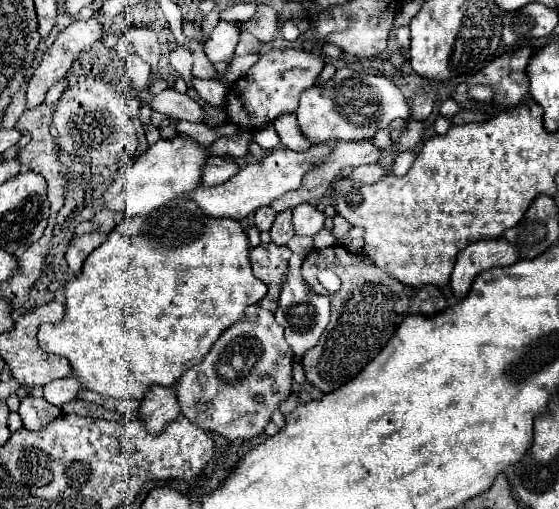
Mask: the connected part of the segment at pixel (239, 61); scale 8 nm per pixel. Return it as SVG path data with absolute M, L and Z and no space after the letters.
M248 54L248 56L234 56L232 58L232 66L230 66L230 72L226 72L224 76L216 76L218 80L224 80L228 84L234 84L238 78L242 78L256 62L258 62L260 54Z

